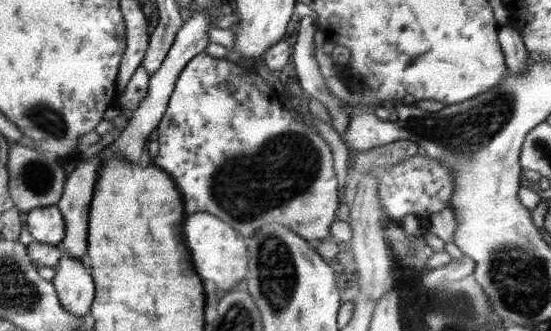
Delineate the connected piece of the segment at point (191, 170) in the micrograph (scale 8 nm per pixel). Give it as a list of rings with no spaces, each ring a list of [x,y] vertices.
[[[205,51],[200,52],[189,60],[179,73],[167,110],[164,112],[163,118],[161,118],[156,129],[159,133],[159,154],[152,158],[153,166],[169,174],[175,184],[175,188],[179,188],[180,196],[193,198],[197,202],[197,210],[199,212],[213,214],[213,216],[237,230],[244,238],[253,238],[255,232],[265,224],[276,223],[277,225],[285,226],[285,229],[308,242],[328,240],[331,224],[335,222],[335,210],[339,205],[338,183],[334,174],[331,149],[309,122],[295,122],[291,112],[281,104],[279,94],[255,71],[250,73],[227,59],[220,62],[218,58],[209,56]]]

